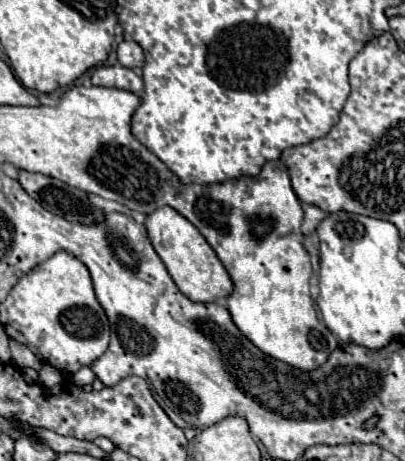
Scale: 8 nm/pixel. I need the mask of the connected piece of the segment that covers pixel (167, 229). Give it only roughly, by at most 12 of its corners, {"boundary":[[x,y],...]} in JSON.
{"boundary":[[173,208],[147,216],[149,240],[193,302],[223,302],[233,280]]}

